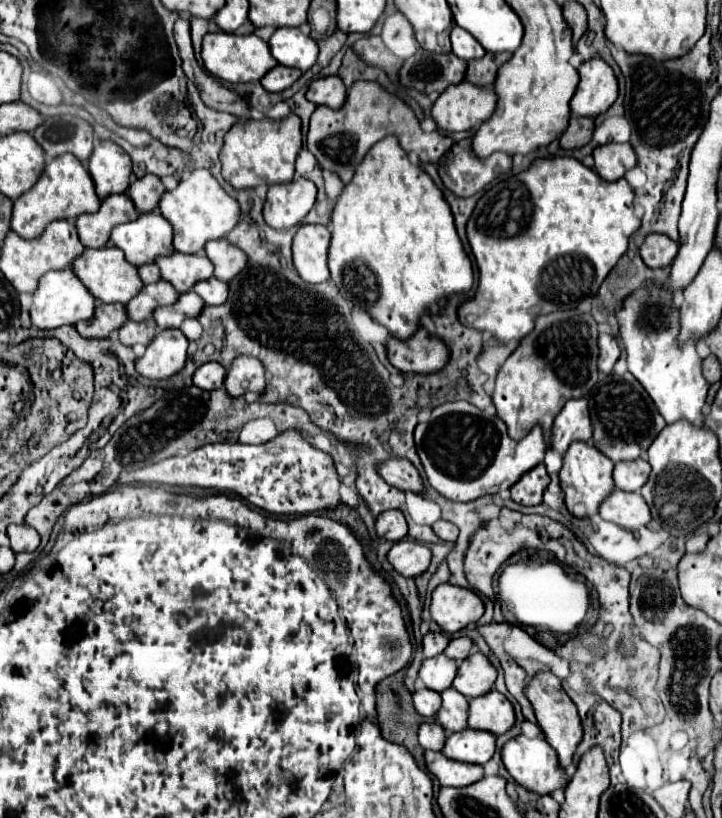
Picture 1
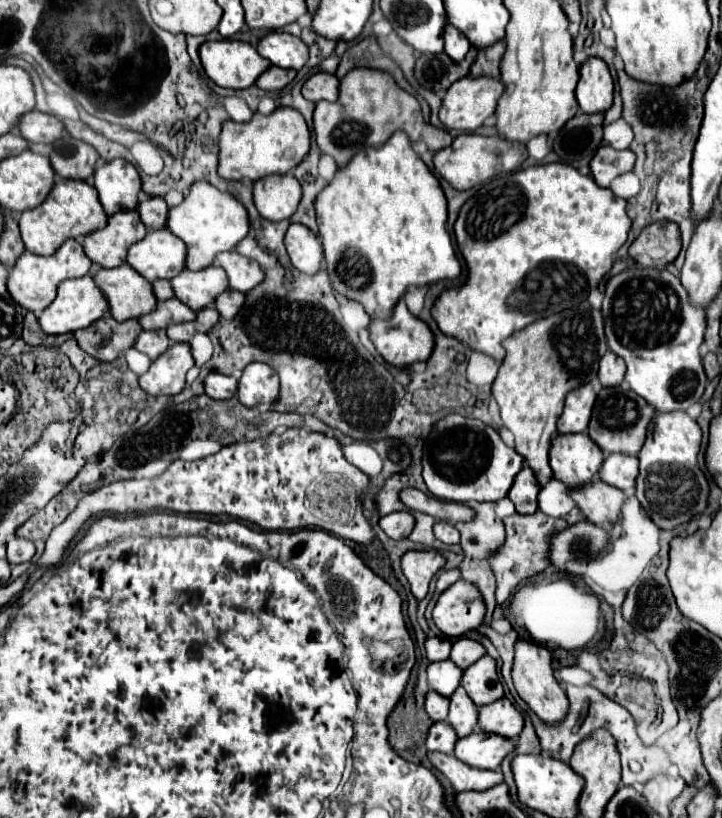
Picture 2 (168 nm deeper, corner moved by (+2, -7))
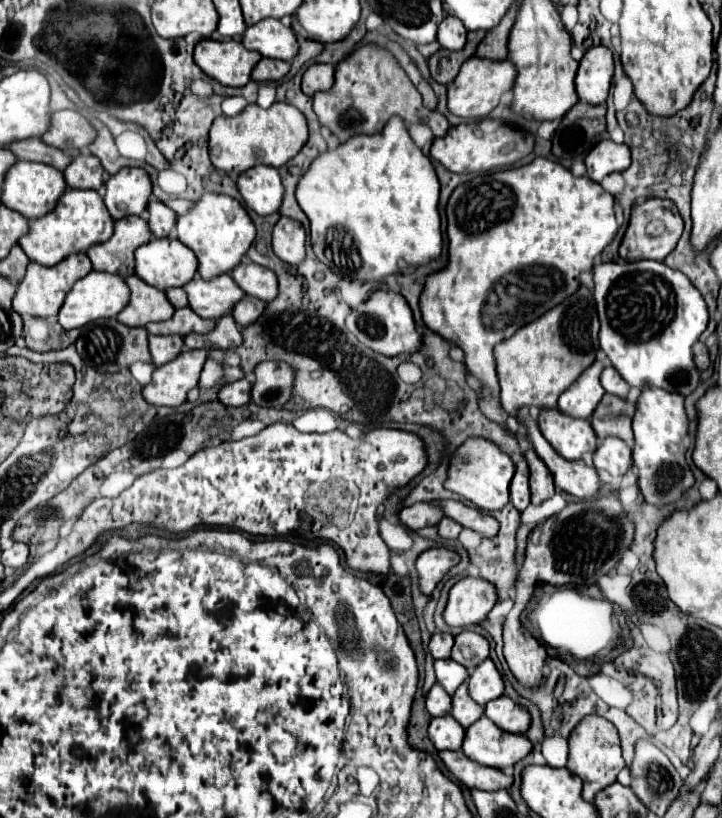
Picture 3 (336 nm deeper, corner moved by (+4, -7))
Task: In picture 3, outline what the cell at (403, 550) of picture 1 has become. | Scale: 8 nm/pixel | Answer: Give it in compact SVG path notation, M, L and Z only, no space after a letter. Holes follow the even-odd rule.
M430 548L422 552L416 560L416 570L420 576L420 588L424 594L432 594L436 584L448 574L452 566L460 562L460 554L448 548Z

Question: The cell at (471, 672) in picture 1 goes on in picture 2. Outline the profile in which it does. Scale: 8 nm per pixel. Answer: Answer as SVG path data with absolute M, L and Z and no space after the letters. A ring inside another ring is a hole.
M482 656L470 668L464 670L460 686L468 692L476 706L490 704L502 698L502 682L496 672L496 662L490 656Z

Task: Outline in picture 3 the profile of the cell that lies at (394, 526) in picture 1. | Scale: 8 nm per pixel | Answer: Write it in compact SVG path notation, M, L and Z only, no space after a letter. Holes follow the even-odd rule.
M418 502L414 506L408 506L400 512L402 524L406 524L410 530L420 530L424 526L436 526L442 520L442 508L436 506L436 502Z

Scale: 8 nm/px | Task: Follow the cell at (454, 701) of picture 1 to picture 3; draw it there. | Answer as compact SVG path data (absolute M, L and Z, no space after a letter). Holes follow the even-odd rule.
M464 682L452 696L452 710L450 714L464 726L468 728L470 724L474 724L482 714L484 714L484 706L478 706L470 694L468 694L468 684Z

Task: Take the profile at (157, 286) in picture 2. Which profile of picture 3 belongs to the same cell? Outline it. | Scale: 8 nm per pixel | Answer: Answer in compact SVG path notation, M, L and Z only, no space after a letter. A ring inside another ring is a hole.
M170 288L170 290L166 292L166 296L168 296L168 300L170 300L170 304L172 304L174 308L188 306L188 298L186 298L184 288Z

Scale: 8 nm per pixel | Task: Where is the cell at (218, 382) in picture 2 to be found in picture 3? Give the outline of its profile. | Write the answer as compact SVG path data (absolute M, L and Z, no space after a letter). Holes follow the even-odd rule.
M236 380L232 384L224 384L218 390L218 400L226 406L244 406L246 402L250 402L250 382Z

